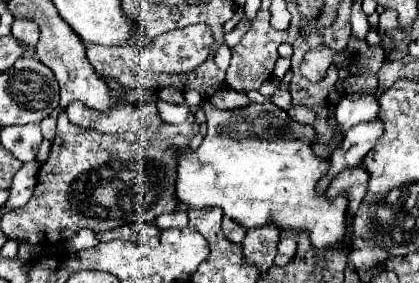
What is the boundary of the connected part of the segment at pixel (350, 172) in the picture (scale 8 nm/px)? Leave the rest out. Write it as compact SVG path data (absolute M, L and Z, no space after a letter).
M356 164L354 168L346 168L342 170L328 186L328 196L336 196L340 192L348 192L348 196L352 196L352 216L356 214L360 202L364 200L366 196L366 190L368 190L368 172L364 168L366 164Z

